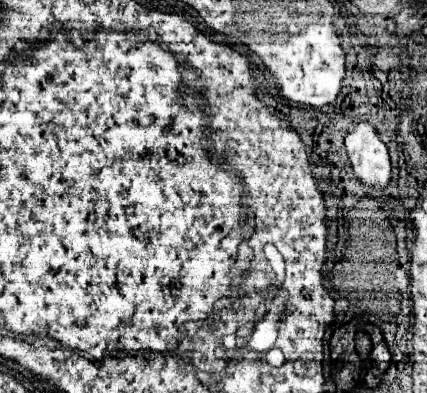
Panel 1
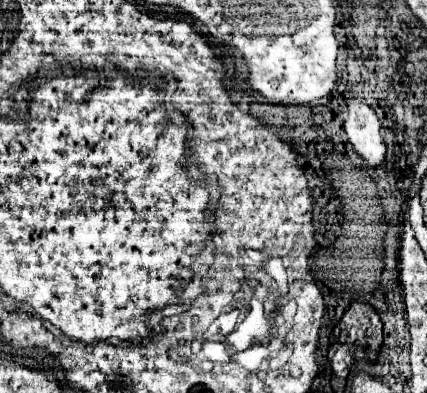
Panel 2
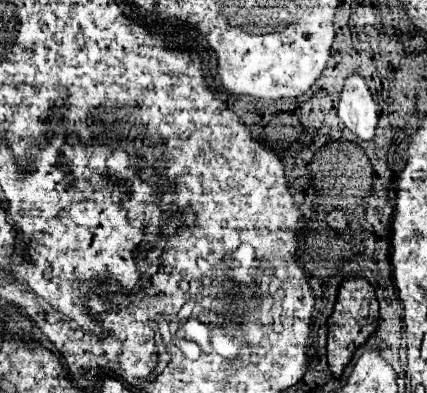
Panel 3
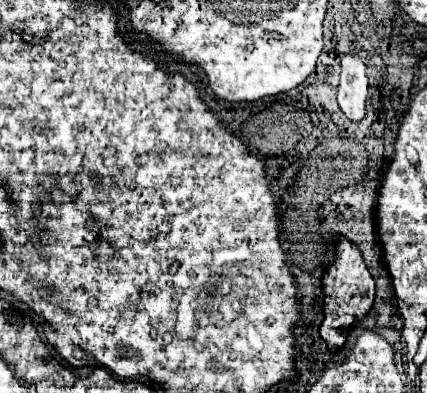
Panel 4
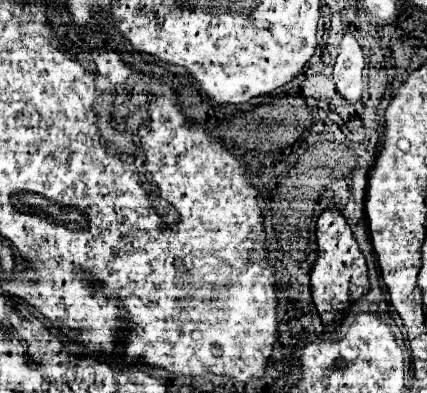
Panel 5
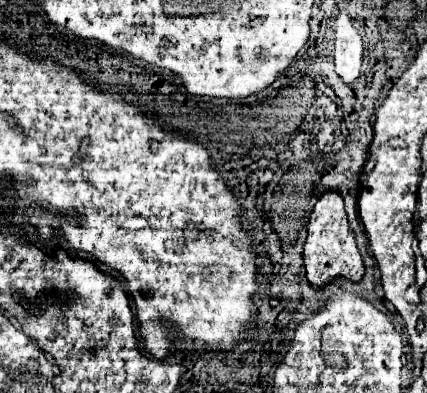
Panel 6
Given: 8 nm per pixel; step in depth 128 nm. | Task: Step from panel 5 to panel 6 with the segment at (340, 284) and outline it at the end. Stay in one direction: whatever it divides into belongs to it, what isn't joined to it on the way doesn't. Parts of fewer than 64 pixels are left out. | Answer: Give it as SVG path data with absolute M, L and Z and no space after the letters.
M328 190L316 202L310 220L308 220L308 236L304 244L304 270L306 278L312 286L324 286L332 282L336 276L344 276L348 280L358 282L364 274L362 256L354 242L354 232L348 224L344 212L344 198L338 190Z

